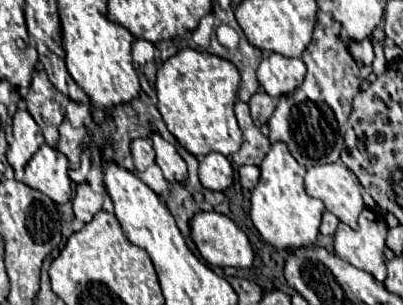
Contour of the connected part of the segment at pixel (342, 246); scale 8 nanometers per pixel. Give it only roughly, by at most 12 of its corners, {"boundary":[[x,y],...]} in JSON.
{"boundary":[[361,213],[357,231],[339,223],[335,253],[343,261],[387,277],[387,223]]}

